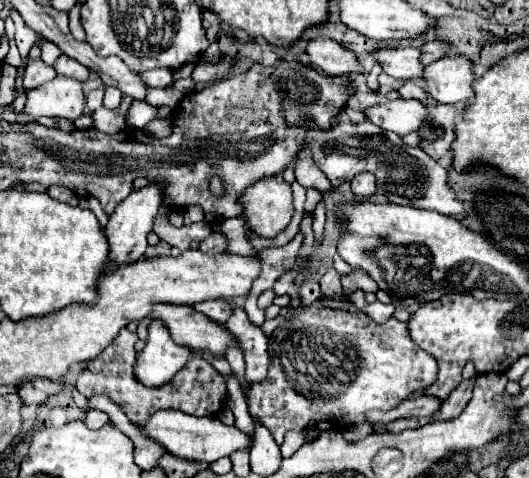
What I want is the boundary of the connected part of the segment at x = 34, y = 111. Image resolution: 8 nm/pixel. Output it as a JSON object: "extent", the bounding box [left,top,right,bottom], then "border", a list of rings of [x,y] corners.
{"extent":[25,75,85,121],"border":[[[57,75],[51,83],[43,83],[43,87],[35,87],[27,91],[25,113],[29,121],[37,121],[39,117],[65,117],[77,119],[83,115],[85,95],[81,83],[73,77]]]}

